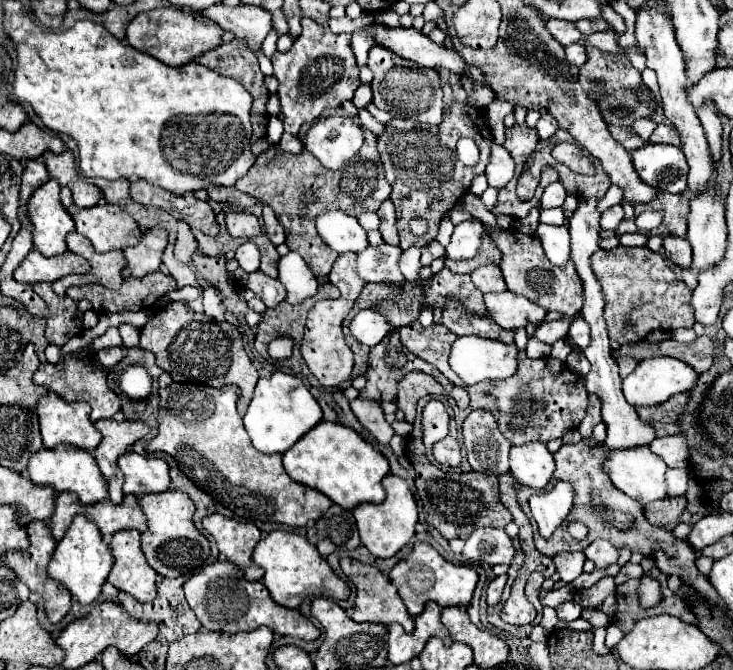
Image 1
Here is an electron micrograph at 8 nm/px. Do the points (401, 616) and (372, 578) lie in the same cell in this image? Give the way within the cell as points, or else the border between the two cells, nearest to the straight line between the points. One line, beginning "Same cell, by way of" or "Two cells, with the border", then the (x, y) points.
Same cell, by way of (389, 599)

